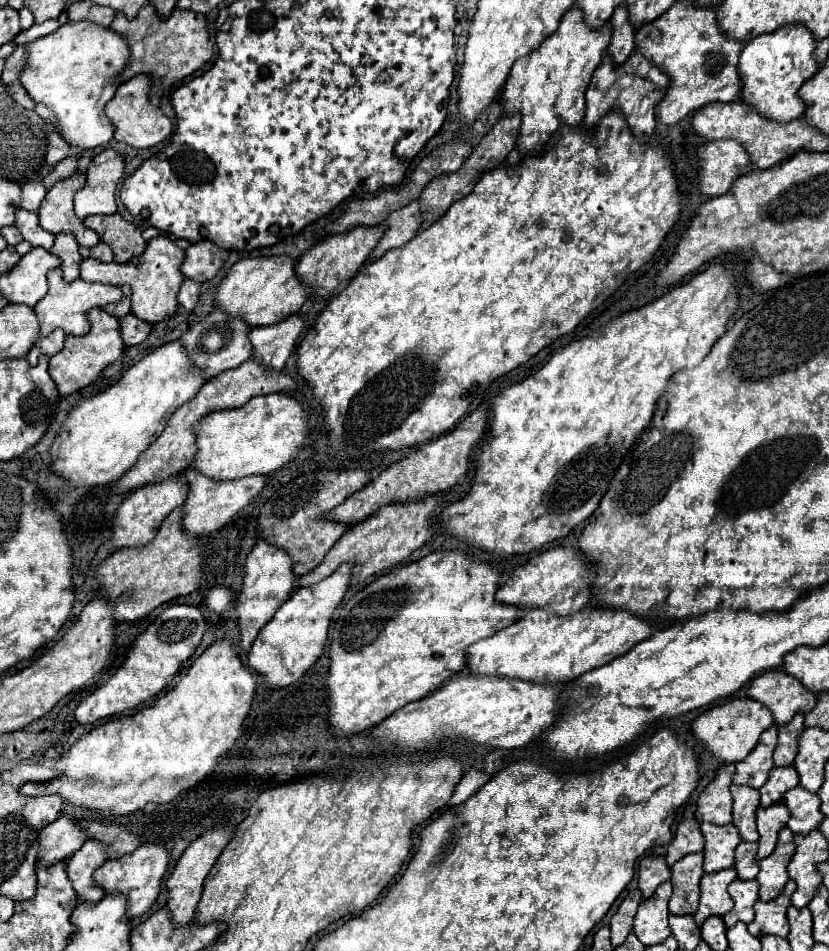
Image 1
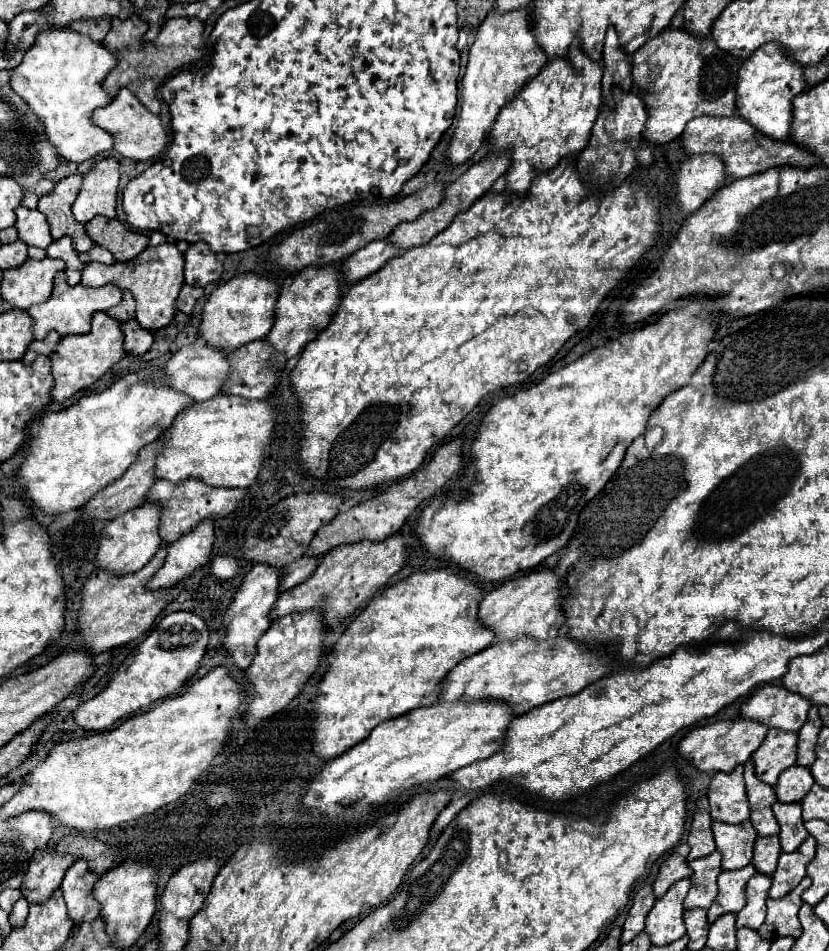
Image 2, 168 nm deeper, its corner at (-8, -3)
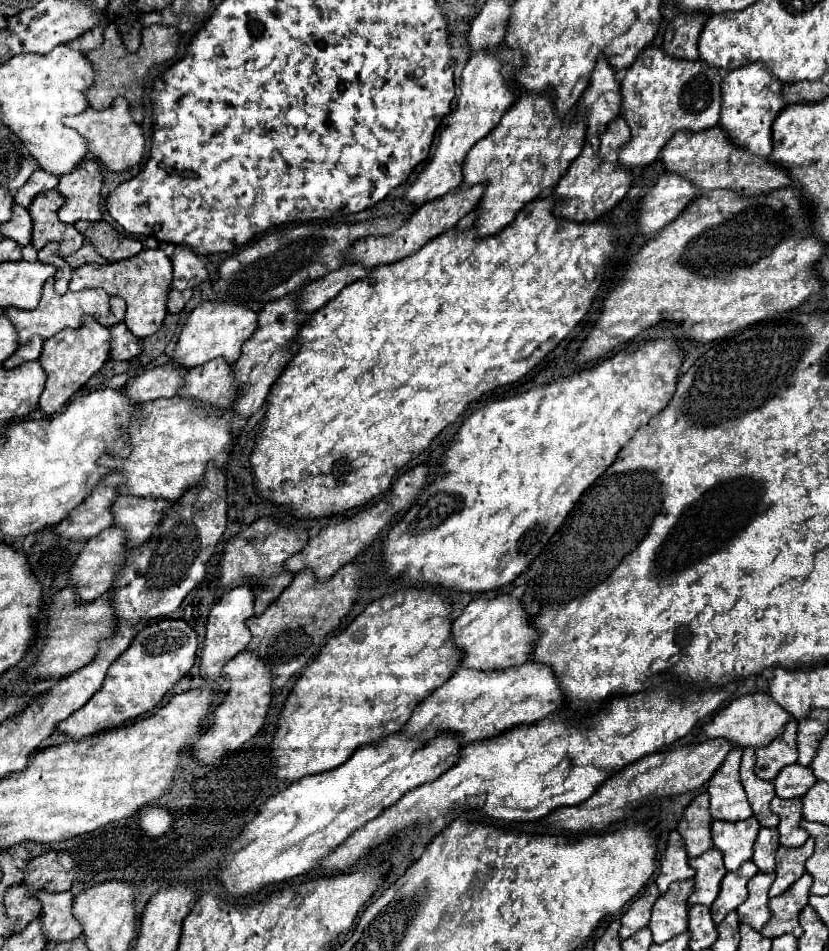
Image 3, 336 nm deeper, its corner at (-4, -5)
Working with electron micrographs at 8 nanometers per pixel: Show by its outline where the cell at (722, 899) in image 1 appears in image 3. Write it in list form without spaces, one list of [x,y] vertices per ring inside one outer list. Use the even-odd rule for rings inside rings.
[[[751,860],[743,862],[741,868],[735,872],[727,872],[721,880],[721,890],[717,900],[711,904],[711,916],[715,924],[721,924],[723,918],[737,910],[747,900],[747,882],[757,874],[759,870]]]

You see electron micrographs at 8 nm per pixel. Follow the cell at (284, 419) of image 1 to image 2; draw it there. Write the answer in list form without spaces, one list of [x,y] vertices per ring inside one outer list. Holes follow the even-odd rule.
[[[217,394],[205,402],[193,402],[183,412],[177,414],[175,422],[169,430],[163,430],[161,442],[163,450],[155,460],[155,474],[159,480],[169,482],[185,482],[187,478],[199,478],[209,486],[223,486],[223,488],[247,488],[259,474],[265,448],[269,444],[271,430],[275,426],[277,410],[267,400],[247,400],[239,396],[223,396]]]

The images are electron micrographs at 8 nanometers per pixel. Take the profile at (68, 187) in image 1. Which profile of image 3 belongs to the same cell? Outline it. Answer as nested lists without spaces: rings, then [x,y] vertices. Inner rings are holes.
[[[57,190],[35,196],[29,212],[33,218],[33,246],[37,250],[41,250],[47,242],[61,242],[67,254],[77,252],[83,246],[83,236],[75,230],[75,226],[63,224],[57,218],[57,210],[63,202],[65,198]]]

